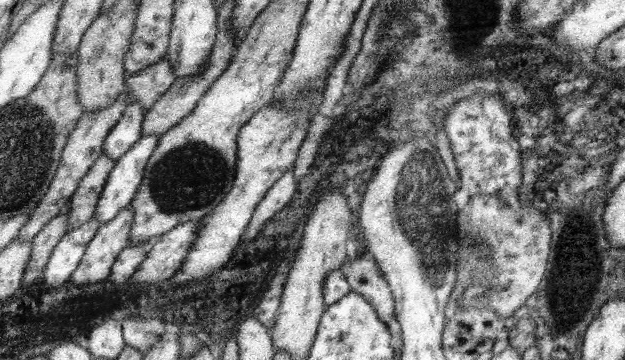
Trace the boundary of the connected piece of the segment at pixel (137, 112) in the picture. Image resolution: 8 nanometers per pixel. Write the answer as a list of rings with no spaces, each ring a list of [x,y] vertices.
[[[127,104],[113,130],[103,144],[103,155],[117,161],[144,136],[144,108],[140,104]]]

